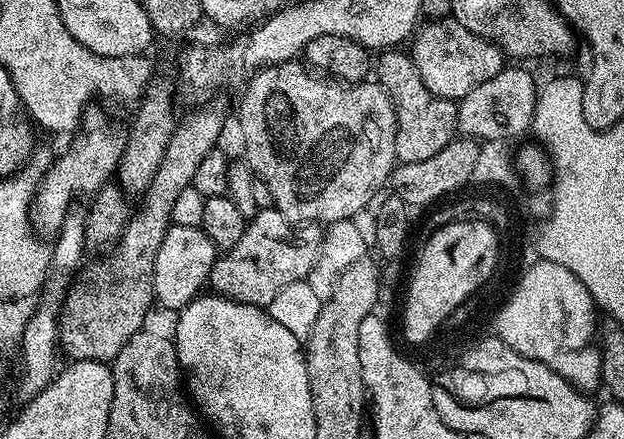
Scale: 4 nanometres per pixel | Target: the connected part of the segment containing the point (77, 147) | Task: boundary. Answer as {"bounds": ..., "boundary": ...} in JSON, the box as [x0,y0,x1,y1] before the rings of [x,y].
{"bounds":[32,117,126,236],"boundary":[[[90,117],[83,118],[80,127],[81,130],[71,138],[75,139],[71,141],[70,148],[68,148],[59,159],[57,156],[57,158],[53,160],[50,170],[46,172],[41,183],[38,184],[37,194],[34,195],[32,223],[43,236],[53,236],[61,229],[63,221],[66,220],[66,216],[69,215],[72,210],[72,204],[70,204],[70,202],[72,202],[77,195],[86,195],[85,197],[93,196],[94,192],[99,191],[101,187],[105,187],[107,183],[115,178],[118,162],[124,153],[126,131],[123,130],[123,128],[97,127],[97,125],[90,120]]]}

